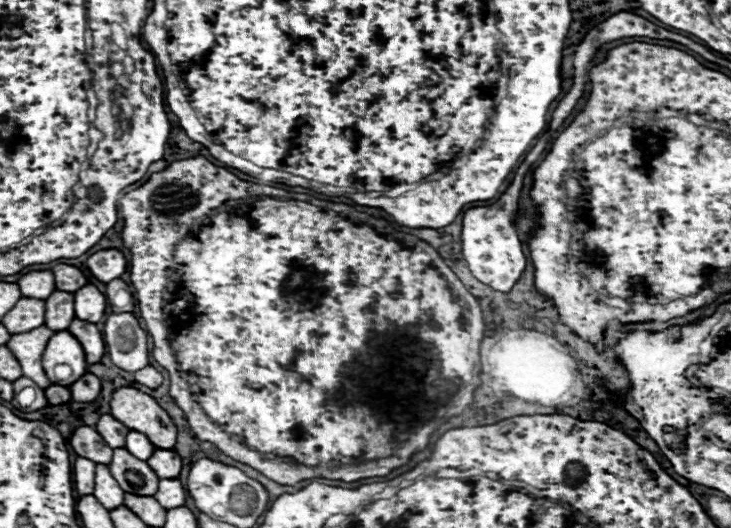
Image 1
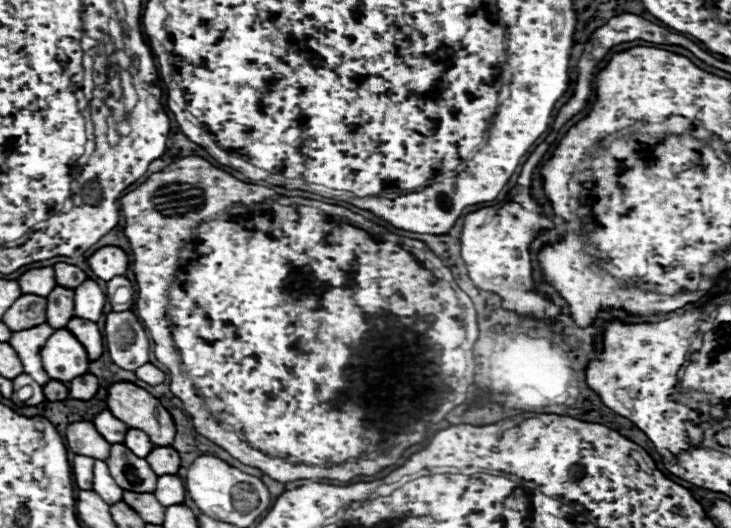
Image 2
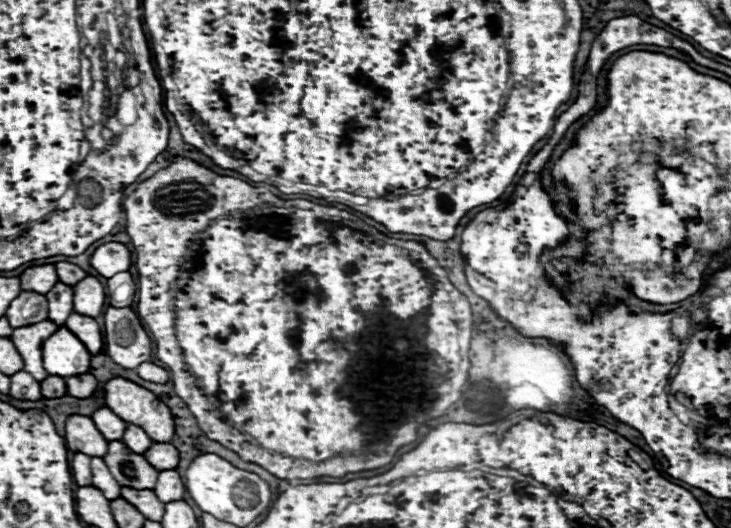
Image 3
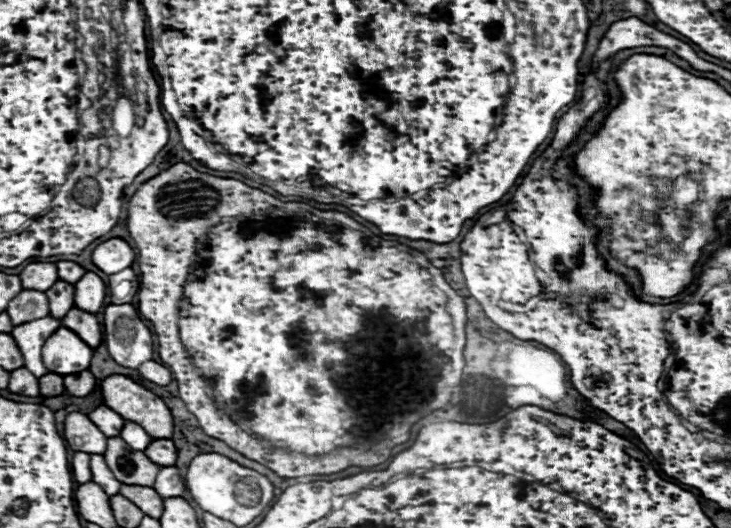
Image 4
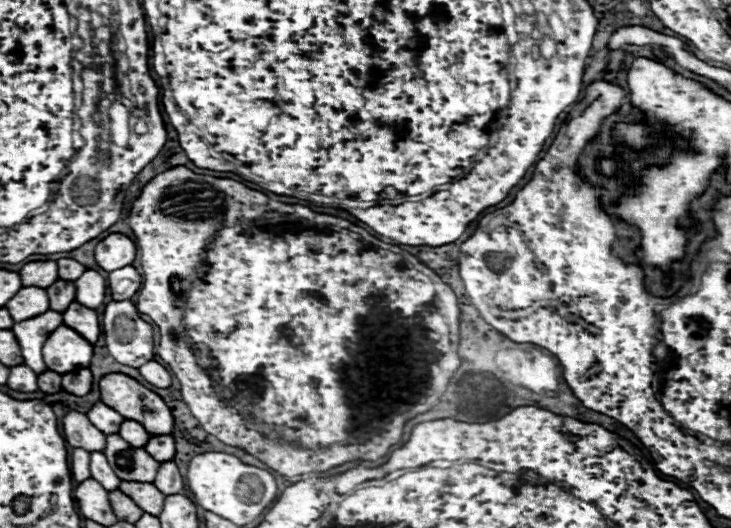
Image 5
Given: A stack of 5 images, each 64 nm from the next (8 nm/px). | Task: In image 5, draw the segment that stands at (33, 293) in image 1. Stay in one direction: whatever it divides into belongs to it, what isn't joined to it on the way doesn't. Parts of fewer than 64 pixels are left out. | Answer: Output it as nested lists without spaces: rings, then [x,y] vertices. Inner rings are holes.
[[[54,260],[46,262],[28,262],[20,272],[22,286],[40,286],[48,288],[58,280],[58,264]]]

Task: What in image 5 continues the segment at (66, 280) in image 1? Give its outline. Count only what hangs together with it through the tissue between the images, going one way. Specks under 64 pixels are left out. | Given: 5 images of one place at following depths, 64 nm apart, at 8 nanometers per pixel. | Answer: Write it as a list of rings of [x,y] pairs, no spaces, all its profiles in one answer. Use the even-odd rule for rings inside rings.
[[[62,258],[62,260],[58,260],[58,274],[60,274],[60,278],[64,278],[64,280],[76,280],[76,278],[82,276],[84,270],[86,270],[86,268],[84,268],[80,262],[72,260],[72,258]]]

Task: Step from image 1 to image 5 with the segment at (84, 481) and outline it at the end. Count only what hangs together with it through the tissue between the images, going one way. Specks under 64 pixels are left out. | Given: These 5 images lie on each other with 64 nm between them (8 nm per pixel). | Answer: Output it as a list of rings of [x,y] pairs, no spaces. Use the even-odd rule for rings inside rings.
[[[74,448],[70,466],[76,482],[84,482],[86,478],[90,478],[90,452],[84,448]]]

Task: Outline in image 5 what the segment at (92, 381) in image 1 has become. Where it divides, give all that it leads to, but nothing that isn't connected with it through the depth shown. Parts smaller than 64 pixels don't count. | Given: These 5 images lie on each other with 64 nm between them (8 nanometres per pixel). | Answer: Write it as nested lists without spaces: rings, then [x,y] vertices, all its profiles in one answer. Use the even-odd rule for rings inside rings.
[[[74,370],[62,376],[62,388],[74,396],[84,396],[92,388],[92,374],[90,370]]]

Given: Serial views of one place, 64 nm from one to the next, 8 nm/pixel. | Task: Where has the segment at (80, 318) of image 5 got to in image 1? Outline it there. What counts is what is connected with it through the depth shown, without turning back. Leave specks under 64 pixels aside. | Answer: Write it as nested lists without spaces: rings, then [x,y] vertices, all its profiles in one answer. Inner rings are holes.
[[[74,318],[74,322],[70,322],[68,326],[68,332],[74,334],[76,340],[82,344],[88,364],[96,364],[104,356],[104,340],[96,324],[80,322],[78,318]]]

